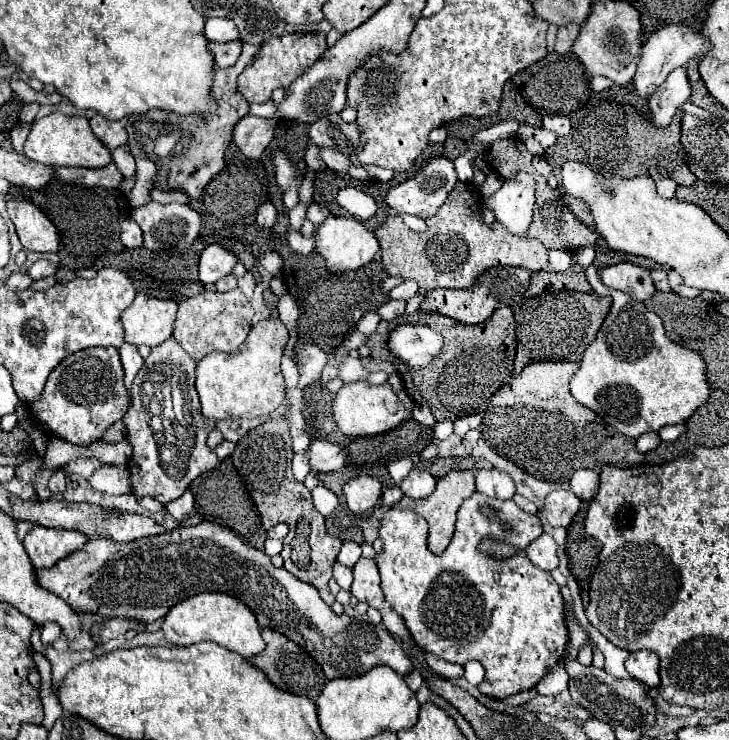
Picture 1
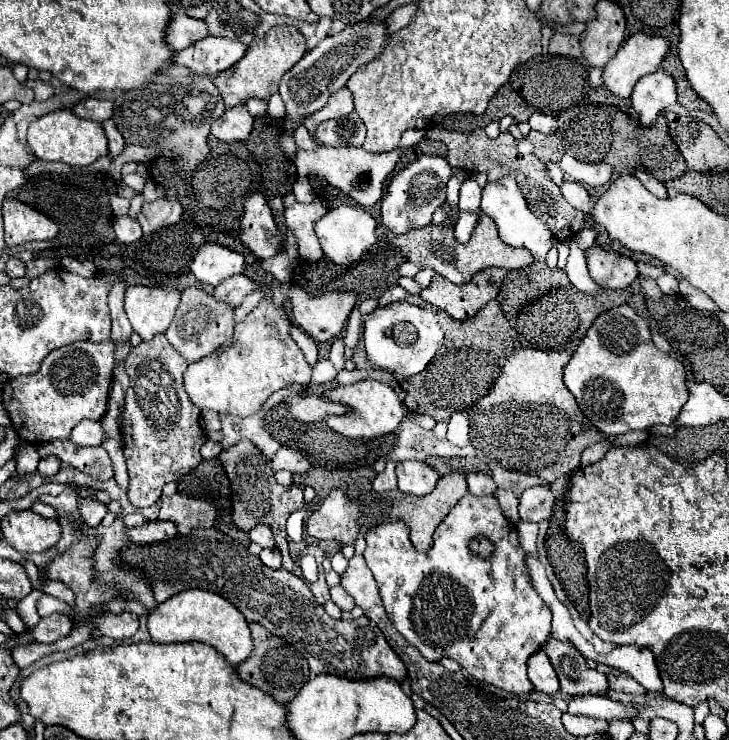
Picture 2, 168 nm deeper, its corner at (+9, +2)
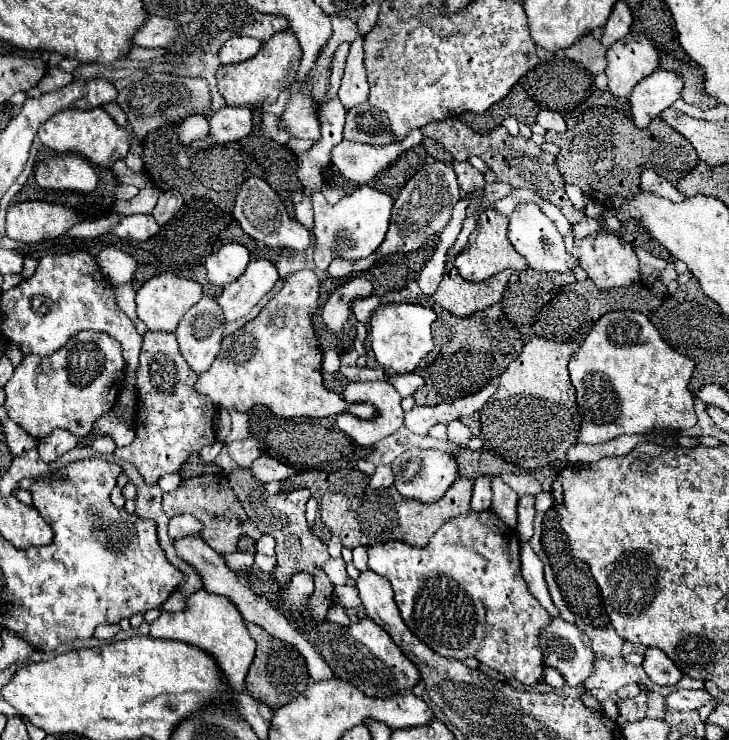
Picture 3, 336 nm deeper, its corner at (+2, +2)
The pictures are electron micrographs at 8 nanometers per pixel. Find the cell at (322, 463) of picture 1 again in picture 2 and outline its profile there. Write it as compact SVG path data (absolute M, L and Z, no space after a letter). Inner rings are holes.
M281 447L273 457L271 457L271 465L275 471L279 469L287 469L291 473L305 473L311 467L311 459L307 457L307 453L293 449L293 447Z

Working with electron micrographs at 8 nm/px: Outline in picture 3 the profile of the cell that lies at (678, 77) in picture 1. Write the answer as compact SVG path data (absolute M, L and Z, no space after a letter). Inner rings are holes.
M656 69L652 75L642 79L630 97L632 123L640 129L658 117L666 107L670 107L682 91L682 77L672 71Z

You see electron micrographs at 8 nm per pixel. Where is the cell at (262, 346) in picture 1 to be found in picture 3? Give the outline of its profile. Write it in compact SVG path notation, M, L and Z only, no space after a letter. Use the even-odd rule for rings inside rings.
M296 271L286 277L282 291L270 299L260 315L240 327L234 335L222 339L222 353L214 359L212 367L202 373L196 381L196 391L210 397L218 409L226 411L248 411L254 405L268 407L274 415L283 418L294 417L330 417L340 413L354 413L360 419L374 417L374 407L366 403L348 403L334 391L326 389L322 383L322 349L314 333L312 317L318 309L320 281L314 271Z

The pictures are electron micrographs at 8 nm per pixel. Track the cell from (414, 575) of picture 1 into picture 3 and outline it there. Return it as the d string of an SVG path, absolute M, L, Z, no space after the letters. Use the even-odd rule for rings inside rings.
M470 511L466 517L446 521L422 549L402 541L388 541L368 547L368 557L368 567L392 583L394 599L408 629L432 651L460 661L464 661L464 657L476 657L482 665L524 685L534 685L540 679L544 665L536 633L550 623L550 615L530 595L520 575L518 533L492 511Z

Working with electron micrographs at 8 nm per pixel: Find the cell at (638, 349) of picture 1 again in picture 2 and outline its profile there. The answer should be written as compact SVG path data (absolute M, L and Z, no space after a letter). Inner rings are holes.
M627 305L599 315L565 367L565 385L575 395L579 409L605 435L623 435L629 431L647 431L653 425L671 425L687 403L683 365L659 351L651 339L647 323Z

